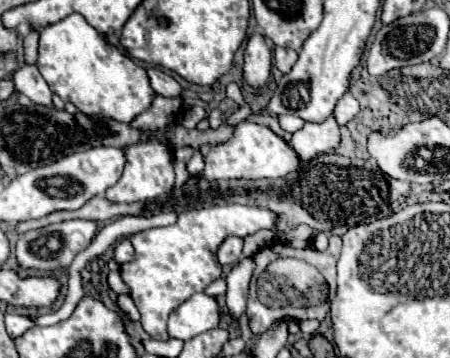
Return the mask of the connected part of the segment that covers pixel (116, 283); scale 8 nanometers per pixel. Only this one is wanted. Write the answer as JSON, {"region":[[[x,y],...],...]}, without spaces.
{"region":[[[111,271],[111,273],[107,275],[107,283],[109,283],[109,287],[111,287],[117,295],[121,295],[121,293],[123,293],[123,295],[129,295],[129,293],[131,293],[129,287],[127,287],[127,285],[123,283],[123,279],[119,277],[119,273],[113,273],[113,271]]]}

